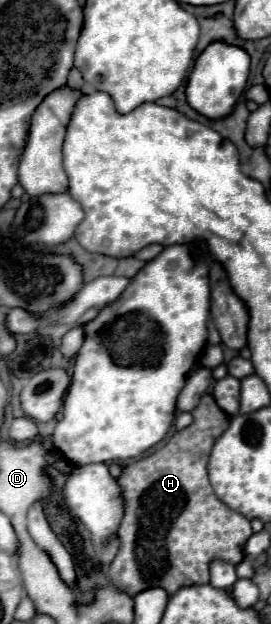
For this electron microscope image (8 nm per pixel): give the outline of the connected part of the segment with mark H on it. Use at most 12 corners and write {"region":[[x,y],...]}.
{"region":[[213,395],[119,477],[109,579],[131,597],[241,563],[249,519],[207,477]]}

